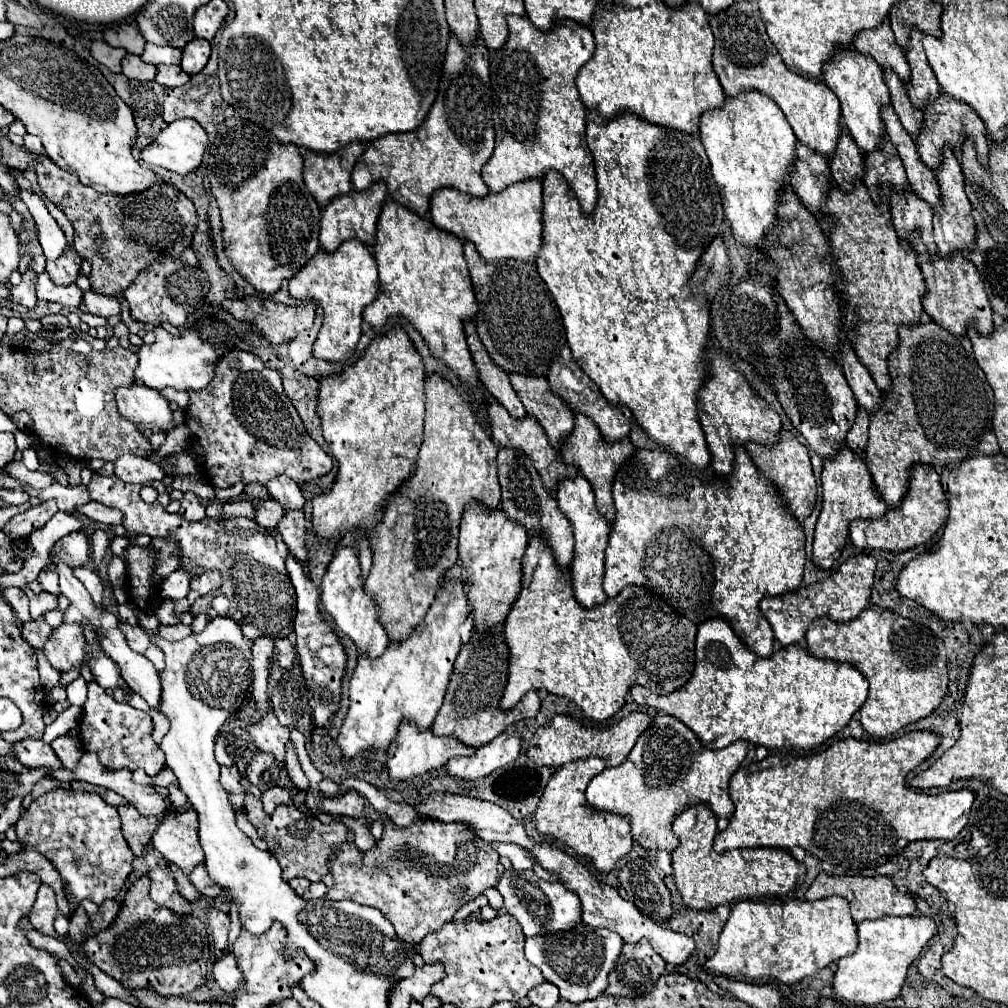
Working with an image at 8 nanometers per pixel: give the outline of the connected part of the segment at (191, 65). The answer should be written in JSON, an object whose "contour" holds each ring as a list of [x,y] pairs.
{"contour":[[[195,38],[191,40],[185,48],[183,48],[183,58],[181,58],[181,68],[187,72],[187,74],[197,74],[205,68],[207,60],[211,56],[211,44],[207,40],[201,40],[201,38]]]}

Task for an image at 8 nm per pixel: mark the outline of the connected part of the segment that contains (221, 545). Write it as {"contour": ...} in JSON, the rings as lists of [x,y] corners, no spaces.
{"contour":[[[97,472],[93,474],[91,482],[87,484],[93,502],[117,508],[117,510],[121,510],[125,514],[123,526],[129,532],[147,534],[151,538],[159,536],[159,538],[173,538],[173,540],[177,540],[181,544],[181,568],[197,568],[197,566],[201,566],[203,570],[219,570],[221,572],[223,586],[217,592],[211,592],[211,594],[201,596],[199,600],[195,600],[195,604],[191,606],[193,614],[201,614],[203,612],[209,618],[215,618],[219,614],[229,616],[229,618],[233,618],[241,626],[245,638],[249,638],[249,640],[255,640],[255,638],[261,638],[261,636],[279,640],[279,638],[289,636],[289,632],[293,630],[293,616],[295,616],[295,588],[293,588],[291,578],[289,578],[287,568],[285,568],[287,546],[281,540],[281,534],[277,530],[265,532],[255,520],[249,520],[249,518],[233,518],[233,520],[205,518],[205,520],[201,520],[197,524],[187,522],[181,514],[169,514],[165,510],[165,506],[169,504],[169,494],[167,494],[163,482],[151,482],[149,484],[149,486],[153,486],[159,492],[159,498],[153,504],[145,504],[141,500],[141,496],[139,496],[141,486],[143,484],[125,484],[117,476],[105,478],[105,476],[97,474]]]}

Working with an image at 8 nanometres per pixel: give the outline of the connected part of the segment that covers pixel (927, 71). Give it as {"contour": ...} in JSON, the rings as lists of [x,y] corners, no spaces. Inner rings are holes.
{"contour":[[[913,28],[913,32],[911,32],[909,48],[907,48],[905,56],[907,56],[909,68],[911,68],[911,80],[907,84],[907,94],[909,94],[911,102],[923,110],[927,104],[927,98],[937,96],[939,84],[927,62],[925,50],[921,48],[921,32],[917,28]]]}

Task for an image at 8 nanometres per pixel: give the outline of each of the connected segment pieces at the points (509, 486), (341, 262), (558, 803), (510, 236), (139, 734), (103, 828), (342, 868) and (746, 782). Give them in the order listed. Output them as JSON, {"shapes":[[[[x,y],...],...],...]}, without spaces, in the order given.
{"shapes":[[[[499,448],[497,454],[499,464],[499,482],[501,482],[501,510],[507,512],[509,518],[519,520],[529,536],[543,534],[549,540],[549,546],[555,554],[555,560],[559,566],[569,566],[573,560],[573,528],[567,520],[567,516],[559,510],[557,498],[543,486],[539,472],[535,470],[533,462],[525,452],[517,448]]],[[[345,240],[335,252],[319,250],[301,272],[289,280],[289,292],[297,300],[315,300],[323,312],[323,326],[317,334],[313,356],[323,360],[349,360],[361,336],[363,308],[377,298],[379,278],[371,250],[361,240]]],[[[579,758],[573,762],[563,764],[547,782],[547,788],[543,790],[543,796],[539,800],[535,818],[537,818],[537,830],[539,834],[549,834],[555,840],[571,846],[577,854],[587,856],[597,870],[609,872],[619,858],[623,858],[631,846],[631,826],[629,818],[613,812],[601,812],[587,804],[585,788],[593,776],[597,776],[605,768],[603,758]]],[[[523,180],[507,186],[501,192],[489,192],[483,198],[459,192],[455,188],[441,188],[431,194],[429,214],[437,228],[455,234],[459,240],[471,240],[477,252],[489,260],[525,260],[535,262],[537,248],[541,248],[541,180]]],[[[89,682],[89,696],[83,706],[83,716],[79,722],[79,736],[81,736],[83,750],[97,754],[103,766],[113,770],[143,768],[149,776],[159,774],[165,766],[165,760],[161,748],[151,738],[151,730],[153,730],[153,722],[149,714],[135,710],[127,702],[117,702],[97,682]]],[[[55,788],[39,796],[23,810],[17,822],[17,838],[25,848],[33,848],[53,862],[77,902],[87,898],[101,904],[115,898],[131,874],[133,852],[121,834],[117,808],[103,802],[99,794]]],[[[389,818],[383,820],[383,838],[377,844],[361,852],[353,842],[343,842],[341,848],[329,858],[329,874],[333,876],[333,886],[327,890],[327,900],[353,900],[371,908],[379,908],[383,916],[393,924],[397,936],[413,946],[417,946],[427,934],[441,930],[453,920],[455,912],[467,902],[475,900],[483,890],[499,882],[499,854],[497,850],[481,840],[467,824],[461,822],[441,822],[441,820],[415,820],[405,828],[397,828]]],[[[921,730],[907,732],[891,742],[873,744],[859,738],[845,738],[829,746],[821,754],[813,754],[813,758],[791,758],[785,754],[769,754],[761,762],[751,762],[749,766],[741,766],[729,784],[731,800],[735,804],[735,812],[723,832],[715,836],[715,850],[725,852],[733,848],[753,848],[753,846],[777,846],[791,850],[793,846],[801,846],[819,860],[827,860],[843,866],[845,870],[863,870],[885,864],[885,860],[905,848],[905,844],[913,840],[953,840],[967,824],[969,810],[975,800],[973,790],[955,790],[939,796],[925,796],[923,792],[915,792],[905,784],[905,776],[919,762],[935,752],[941,744],[941,736]]]]}

